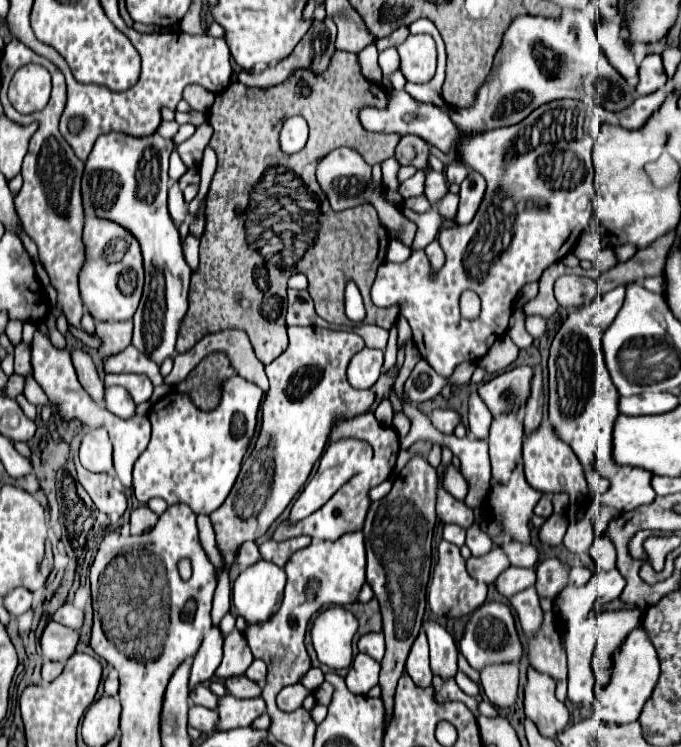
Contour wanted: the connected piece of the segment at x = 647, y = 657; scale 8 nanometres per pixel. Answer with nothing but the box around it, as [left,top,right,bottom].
[593,628,659,724]

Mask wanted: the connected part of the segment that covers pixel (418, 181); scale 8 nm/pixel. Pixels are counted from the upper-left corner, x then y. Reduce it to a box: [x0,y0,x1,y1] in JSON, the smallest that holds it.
[399,170,425,199]

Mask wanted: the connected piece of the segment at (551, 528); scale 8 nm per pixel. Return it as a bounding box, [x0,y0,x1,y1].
[539,514,567,544]

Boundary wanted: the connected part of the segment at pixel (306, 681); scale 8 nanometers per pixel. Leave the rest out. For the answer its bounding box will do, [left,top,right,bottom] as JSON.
[303,668,325,690]

